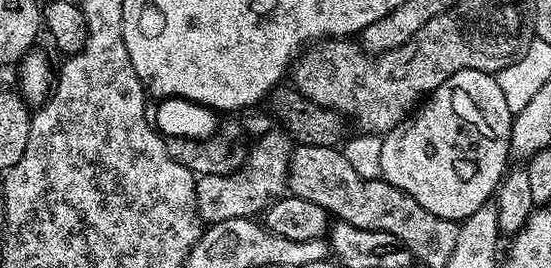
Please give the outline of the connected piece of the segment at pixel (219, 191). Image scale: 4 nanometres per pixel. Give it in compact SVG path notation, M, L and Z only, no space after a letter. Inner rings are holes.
M277 131L262 134L256 140L258 143L248 148L248 158L240 170L223 176L202 175L197 179L197 214L206 224L260 216L274 199L286 194L291 139Z

